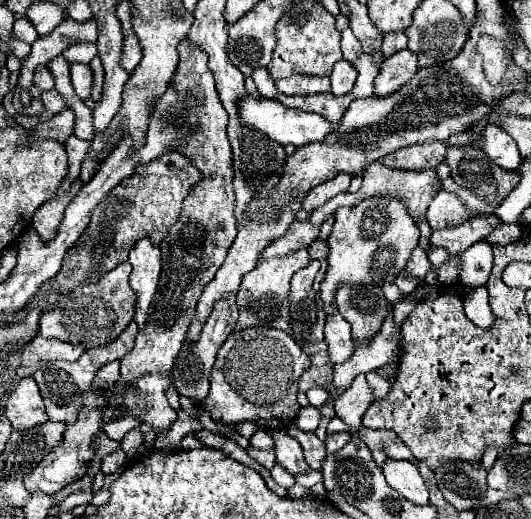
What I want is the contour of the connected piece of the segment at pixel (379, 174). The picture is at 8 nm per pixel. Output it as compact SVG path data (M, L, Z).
M379 161L371 163L365 171L363 171L363 187L353 193L353 195L347 195L347 197L335 197L329 201L329 207L319 207L315 209L311 215L309 215L309 221L311 223L317 223L321 225L325 219L329 219L339 207L353 207L357 205L359 201L363 199L369 199L369 197L381 197L381 195L387 195L387 197L399 197L403 201L403 205L407 207L409 215L419 221L419 217L425 215L427 207L429 207L429 201L437 195L437 191L441 189L441 181L437 177L437 171L435 169L421 169L421 171L403 171L403 169L389 169L385 165L381 165Z

